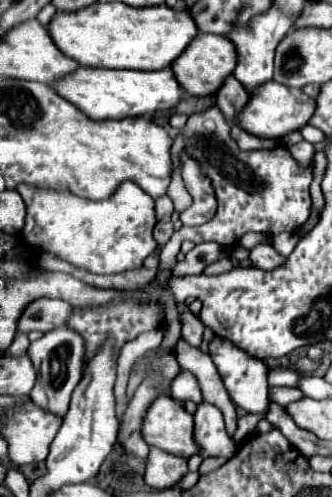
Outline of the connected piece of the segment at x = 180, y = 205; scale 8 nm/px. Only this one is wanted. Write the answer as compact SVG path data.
M182 150L180 154L180 165L173 172L171 183L167 189L167 195L173 201L174 210L179 213L187 209L192 204L192 197L187 192L187 189L185 188L182 177L180 175L184 155L185 151Z

